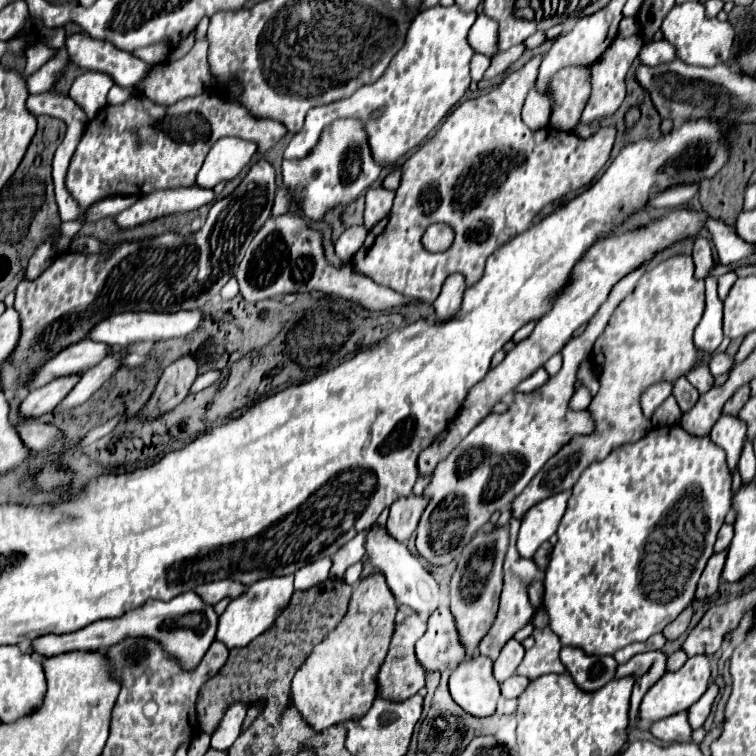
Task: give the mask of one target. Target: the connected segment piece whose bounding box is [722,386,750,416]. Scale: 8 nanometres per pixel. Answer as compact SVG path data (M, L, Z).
M742 386L728 402L726 402L726 406L724 406L724 410L722 410L722 414L728 414L728 416L738 416L738 412L740 412L740 408L746 404L746 400L748 400L748 392L750 392L750 386Z

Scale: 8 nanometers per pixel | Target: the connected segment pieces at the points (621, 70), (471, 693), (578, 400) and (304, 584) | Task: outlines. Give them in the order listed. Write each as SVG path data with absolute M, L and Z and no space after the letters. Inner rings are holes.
M634 34L634 36L628 36L628 38L620 38L620 36L618 36L618 38L612 42L612 46L598 58L598 62L594 62L594 64L590 66L590 74L592 74L592 96L590 96L590 100L588 100L588 104L586 104L584 112L582 112L580 122L590 124L590 122L594 122L596 118L602 120L606 114L614 114L614 112L616 112L616 108L622 104L622 100L624 100L624 96L626 96L624 78L626 78L626 74L628 74L628 68L630 68L632 62L636 60L642 44L644 44L642 38L636 36L636 34Z
M486 656L464 660L450 676L450 694L470 716L492 716L500 698L500 684L492 676L492 660Z
M578 386L576 394L574 394L572 400L570 400L570 408L572 408L572 410L586 410L588 404L590 404L590 400L592 400L590 390L588 390L586 386Z
M330 556L318 558L318 560L314 560L314 562L306 564L306 566L302 566L300 570L296 570L294 588L296 588L296 590L306 590L306 588L312 588L312 586L324 582L324 580L328 578L330 566L332 566Z

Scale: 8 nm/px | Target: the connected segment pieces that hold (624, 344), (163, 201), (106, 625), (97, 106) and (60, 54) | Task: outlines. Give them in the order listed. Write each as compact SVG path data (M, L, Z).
M690 256L668 258L666 262L660 262L658 266L654 266L652 270L648 270L640 278L636 288L618 304L608 326L604 328L604 332L600 334L600 338L594 344L596 348L592 352L592 360L602 362L600 364L600 370L602 370L600 372L600 392L594 396L594 400L590 404L590 412L596 422L596 432L592 436L572 438L572 442L568 446L564 446L556 456L552 456L544 464L544 468L532 478L532 484L528 484L528 488L524 488L524 492L520 492L520 496L516 496L516 500L512 500L512 518L522 520L524 514L534 504L550 498L552 494L570 490L576 484L576 480L580 478L580 474L584 472L584 468L588 468L592 462L604 460L612 450L616 450L624 444L634 444L650 432L652 424L640 412L640 394L650 384L656 384L662 380L668 380L668 382L678 380L694 366L696 348L692 342L692 334L694 334L694 328L698 326L698 318L702 318L702 312L704 312L704 282L698 282L694 278L694 262Z
M188 186L188 188L168 188L168 190L156 190L152 194L140 196L128 212L120 212L116 216L116 222L122 228L138 226L146 220L154 220L164 214L176 214L176 212L190 212L200 206L206 206L214 202L216 194L212 188L200 188L200 186Z
M184 592L182 596L176 596L170 602L154 600L152 604L144 604L144 608L134 608L132 612L126 612L120 618L98 620L96 624L90 624L78 632L38 636L36 640L30 642L30 650L32 654L48 658L48 656L72 652L72 650L102 650L104 652L110 646L120 644L120 640L126 640L126 638L150 638L150 640L156 640L164 648L164 652L172 660L176 660L184 670L192 670L200 664L200 660L204 658L204 652L214 642L218 616L225 611L229 602L229 598L224 598L212 608L212 606L206 606L202 598L196 596L194 592Z
M86 71L73 82L68 95L86 110L92 120L106 106L106 94L113 85L114 81L108 74Z
M66 48L56 50L56 58L52 58L48 64L44 64L34 76L30 76L28 82L28 90L30 94L42 94L48 92L56 86L60 74L66 70L66 64L69 63L69 56Z

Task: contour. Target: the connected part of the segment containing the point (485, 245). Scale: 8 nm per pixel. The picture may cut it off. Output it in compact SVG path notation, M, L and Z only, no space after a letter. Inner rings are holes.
M542 56L532 58L524 68L520 68L520 70L512 72L510 76L506 76L506 80L504 80L498 88L494 88L492 92L462 102L458 108L452 110L452 114L446 118L446 122L444 122L442 128L436 132L436 136L434 136L432 140L428 140L424 146L420 146L414 154L410 154L410 158L406 158L406 162L402 164L402 182L400 182L400 188L396 190L396 200L394 200L394 206L392 206L390 214L388 214L384 220L380 220L380 222L370 230L366 242L362 244L362 248L360 248L360 250L354 254L354 258L352 258L352 266L354 266L358 272L370 276L376 284L386 286L386 288L390 288L390 290L394 290L394 292L398 292L398 294L402 294L402 296L406 296L406 298L416 298L416 300L422 300L422 302L434 302L436 296L440 294L442 282L444 282L450 274L454 274L454 272L464 274L464 276L466 276L466 284L472 286L476 280L482 278L488 256L490 256L496 248L500 248L500 246L504 246L508 240L512 240L516 234L522 234L524 230L528 230L528 228L532 226L534 216L536 216L546 204L552 204L554 200L558 200L558 198L566 196L568 192L578 190L578 188L582 188L582 186L586 186L586 184L590 184L590 182L594 180L594 176L604 168L604 164L606 164L608 158L610 158L612 144L614 144L614 140L616 140L616 128L612 128L612 126L604 128L604 126L602 126L594 136L590 136L590 138L586 138L586 140L580 138L580 136L576 136L574 132L564 132L564 130L554 130L554 128L542 128L542 130L536 130L536 132L530 130L530 128L522 122L520 110L522 110L526 92L530 90L532 82L534 82L536 76L538 76L538 66L540 66L540 62L542 62ZM438 222L448 224L448 226L454 228L454 242L452 242L452 248L448 248L446 252L432 254L432 252L426 252L426 250L424 250L424 246L422 246L420 240L422 240L424 230L426 230L430 224L438 224Z

